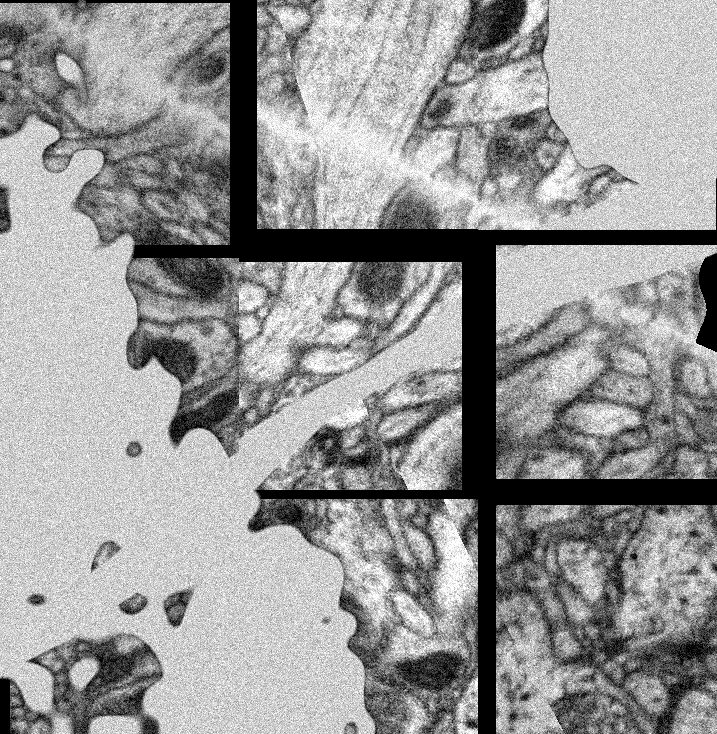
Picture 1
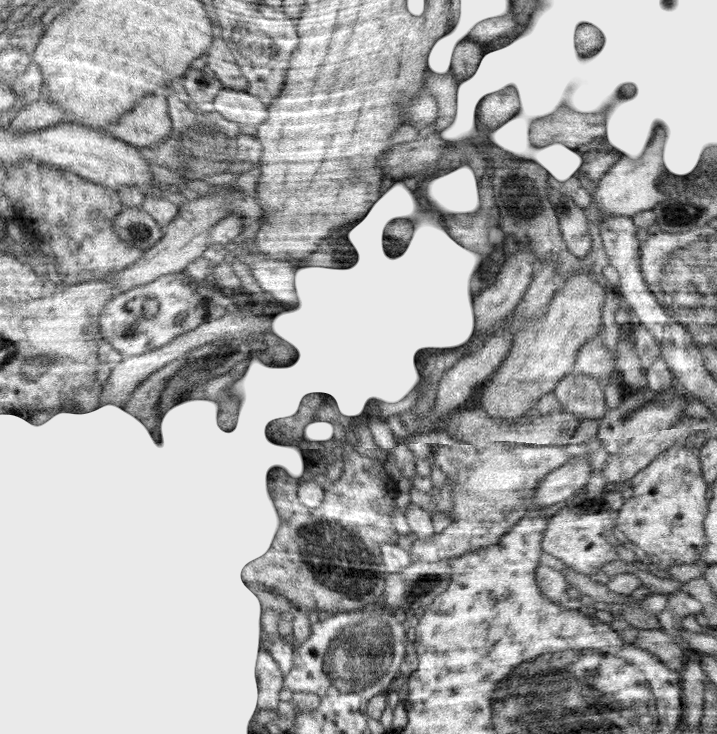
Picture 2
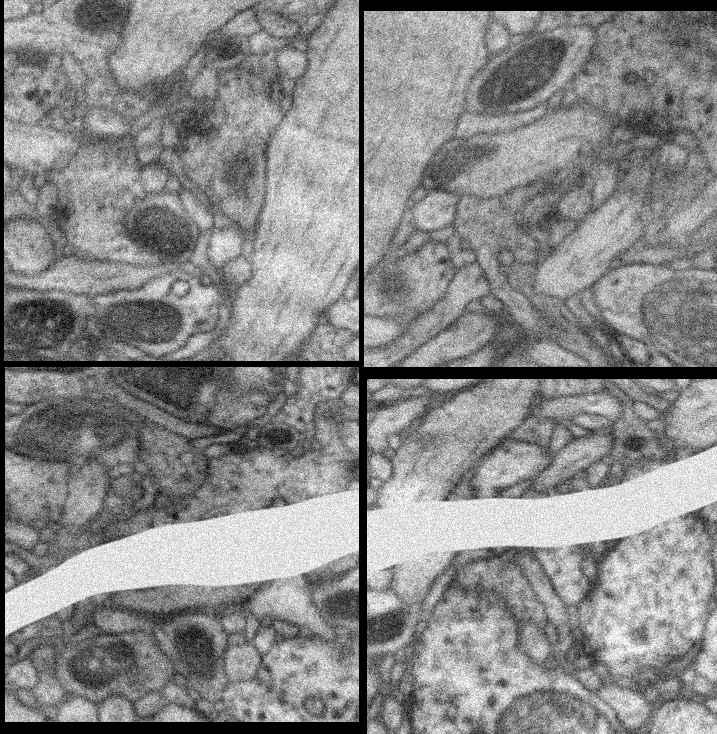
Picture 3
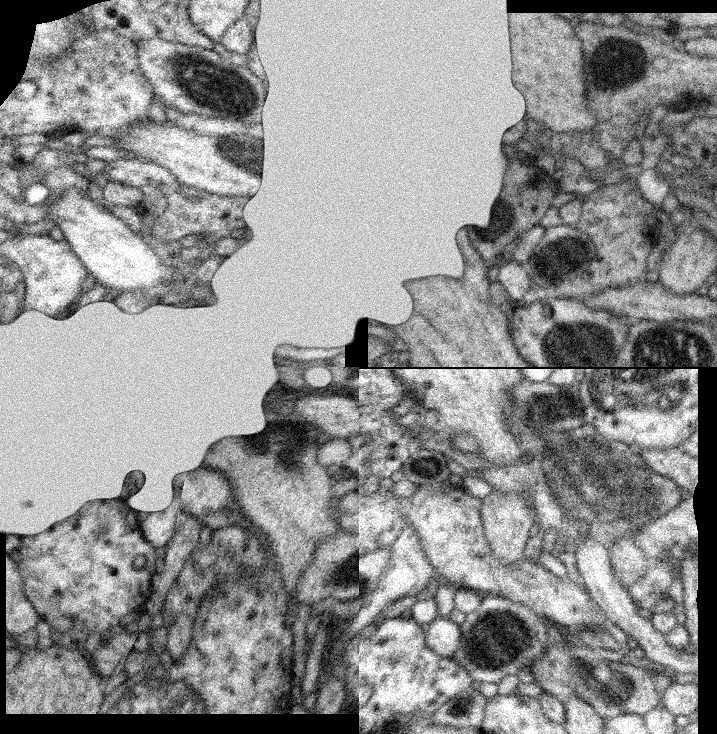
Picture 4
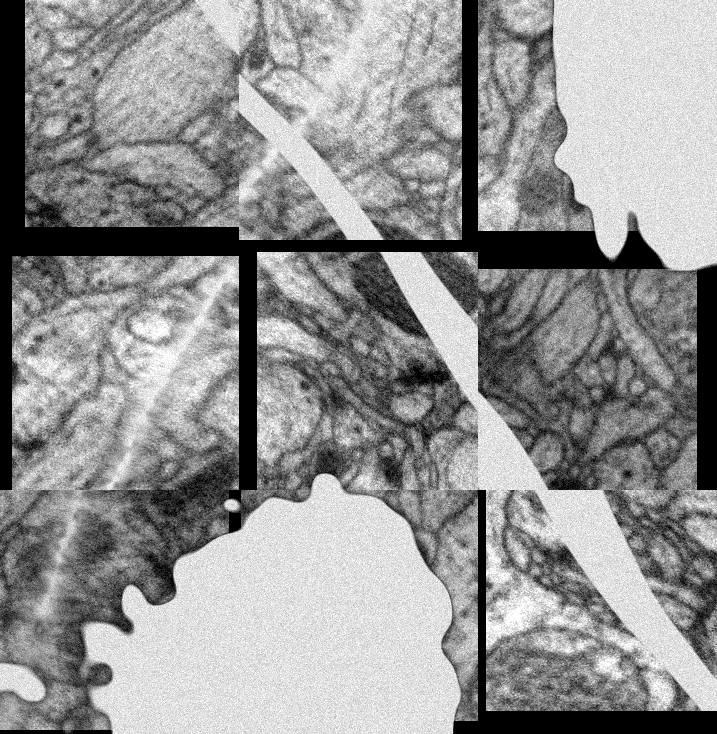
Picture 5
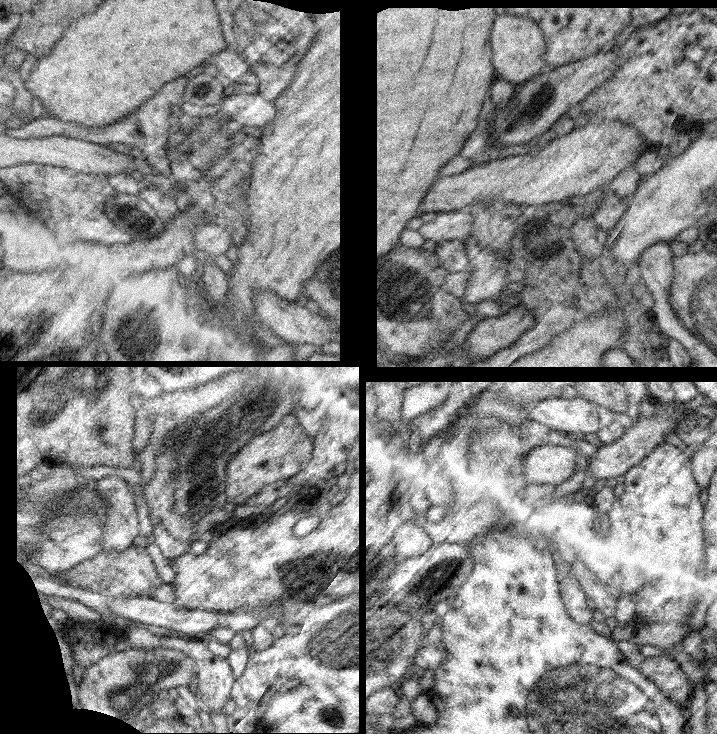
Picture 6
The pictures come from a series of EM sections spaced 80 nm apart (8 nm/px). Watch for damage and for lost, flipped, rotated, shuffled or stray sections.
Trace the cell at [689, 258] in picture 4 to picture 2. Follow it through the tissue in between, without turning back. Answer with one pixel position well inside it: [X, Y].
[6, 282]

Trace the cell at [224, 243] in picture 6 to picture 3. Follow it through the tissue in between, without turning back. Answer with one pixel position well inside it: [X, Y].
[224, 245]

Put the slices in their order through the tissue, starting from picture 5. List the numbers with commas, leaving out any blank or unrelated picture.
5, 2, 6, 1, 3, 4

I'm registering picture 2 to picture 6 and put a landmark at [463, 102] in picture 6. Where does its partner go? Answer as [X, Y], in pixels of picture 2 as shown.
[414, 64]

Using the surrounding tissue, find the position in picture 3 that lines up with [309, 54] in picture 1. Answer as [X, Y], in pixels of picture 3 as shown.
[304, 97]

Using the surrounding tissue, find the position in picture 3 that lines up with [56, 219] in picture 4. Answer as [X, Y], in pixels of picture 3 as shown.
[619, 244]

